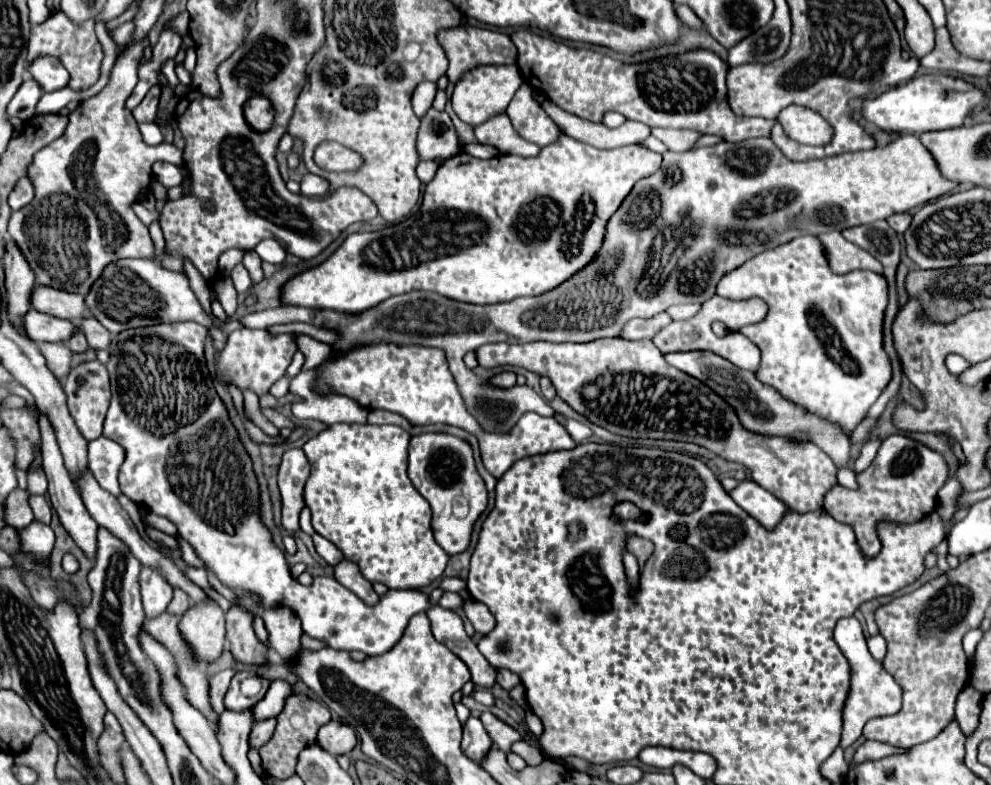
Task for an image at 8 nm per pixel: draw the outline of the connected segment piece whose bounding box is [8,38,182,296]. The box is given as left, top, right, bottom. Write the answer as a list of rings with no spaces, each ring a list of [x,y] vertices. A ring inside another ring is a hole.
[[[144,38],[142,42],[130,46],[128,52],[124,52],[116,60],[110,82],[102,88],[102,92],[78,104],[78,108],[70,114],[70,124],[64,136],[36,152],[34,162],[28,168],[28,176],[32,178],[36,196],[28,206],[12,212],[12,218],[8,222],[8,234],[20,248],[20,252],[24,252],[24,258],[34,272],[36,284],[48,284],[50,288],[60,288],[64,292],[86,296],[88,288],[92,288],[92,284],[100,278],[100,272],[104,272],[110,262],[122,258],[152,258],[152,238],[148,234],[148,228],[134,214],[132,204],[138,202],[140,190],[148,188],[148,184],[152,182],[152,164],[180,164],[182,152],[174,144],[166,142],[160,146],[144,144],[132,112],[126,110],[126,100],[138,82],[136,70],[148,44],[148,38]]]

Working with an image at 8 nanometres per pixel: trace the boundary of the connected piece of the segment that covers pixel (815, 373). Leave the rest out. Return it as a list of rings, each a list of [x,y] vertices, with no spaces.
[[[798,236],[750,258],[718,282],[718,294],[732,300],[758,296],[768,304],[768,316],[762,322],[738,330],[760,348],[762,360],[756,378],[776,388],[782,398],[796,402],[806,412],[832,422],[844,434],[852,432],[866,418],[870,406],[892,378],[890,356],[882,346],[882,324],[888,306],[888,284],[884,276],[868,270],[852,270],[842,276],[834,274],[828,266],[824,246],[816,236]]]

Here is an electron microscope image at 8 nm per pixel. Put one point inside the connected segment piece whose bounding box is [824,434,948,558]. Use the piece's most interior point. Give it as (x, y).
(900, 486)

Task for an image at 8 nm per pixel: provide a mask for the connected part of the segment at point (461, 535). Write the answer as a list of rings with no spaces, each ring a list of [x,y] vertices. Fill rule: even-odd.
[[[450,434],[412,436],[408,448],[408,476],[416,490],[432,506],[432,530],[436,542],[450,556],[464,552],[470,544],[472,528],[478,516],[488,506],[488,492],[476,472],[470,444]]]

